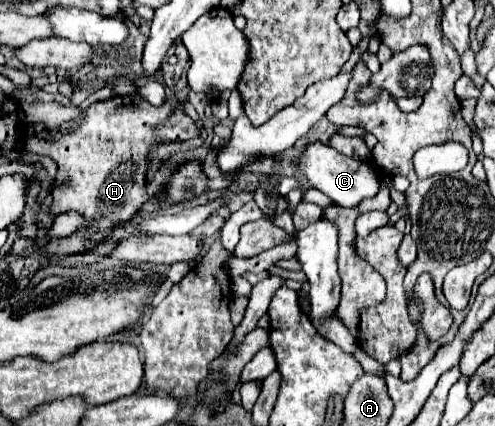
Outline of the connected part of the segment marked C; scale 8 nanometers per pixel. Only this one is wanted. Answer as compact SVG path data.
M308 141L304 151L300 153L300 157L296 159L294 169L298 171L298 175L302 179L306 179L310 183L310 187L322 191L340 207L358 205L362 199L374 197L378 193L378 187L380 187L378 171L374 169L374 165L346 157L344 153L332 149L330 145L326 145L322 141Z

